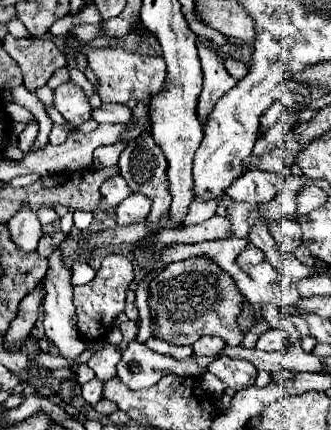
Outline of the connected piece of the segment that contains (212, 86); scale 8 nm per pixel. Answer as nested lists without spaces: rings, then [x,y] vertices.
[[[199,46],[199,58],[203,68],[203,92],[199,96],[197,116],[199,116],[199,122],[205,124],[217,100],[237,84],[237,78],[233,78],[227,72],[223,58],[213,48]]]

